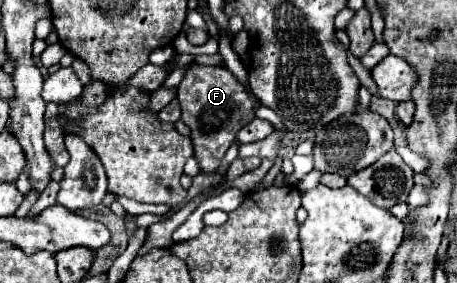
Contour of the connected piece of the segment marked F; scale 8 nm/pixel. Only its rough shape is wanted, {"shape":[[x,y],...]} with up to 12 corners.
{"shape":[[186,65],[176,87],[194,159],[216,173],[254,99],[224,67]]}

